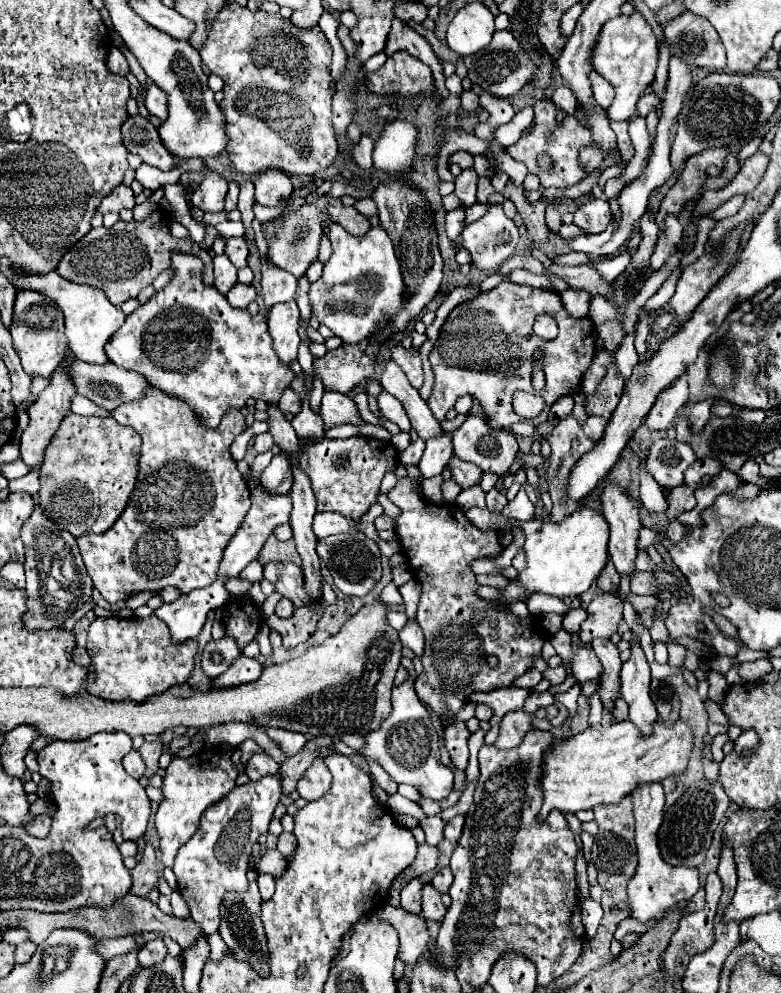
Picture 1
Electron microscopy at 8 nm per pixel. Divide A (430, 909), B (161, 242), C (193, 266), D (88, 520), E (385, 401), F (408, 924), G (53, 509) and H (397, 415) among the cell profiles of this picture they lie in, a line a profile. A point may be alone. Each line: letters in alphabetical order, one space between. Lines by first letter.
A
B
C
D G
E H
F

